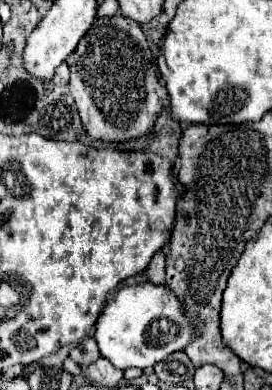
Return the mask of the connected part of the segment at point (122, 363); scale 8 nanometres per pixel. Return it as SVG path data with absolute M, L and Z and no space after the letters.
M141 283L129 285L117 291L115 299L109 301L95 325L95 341L105 359L109 359L119 369L129 367L151 367L169 353L185 351L185 347L195 339L199 321L187 319L183 313L183 303L165 285Z

